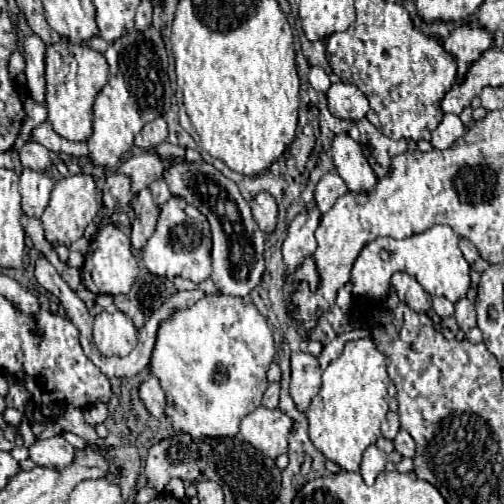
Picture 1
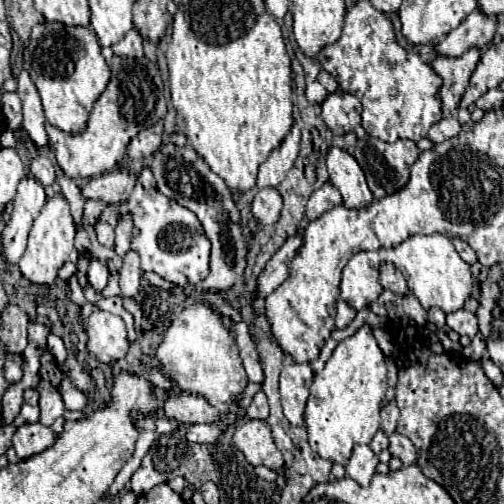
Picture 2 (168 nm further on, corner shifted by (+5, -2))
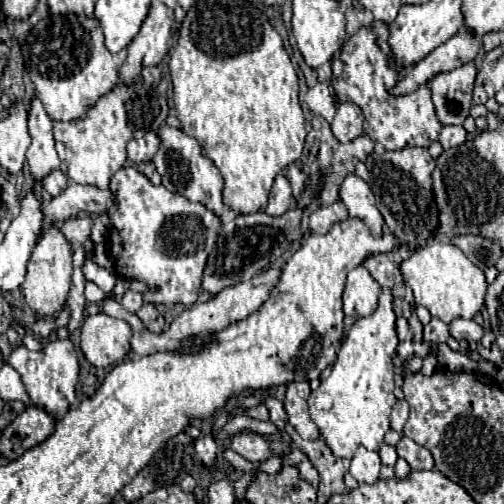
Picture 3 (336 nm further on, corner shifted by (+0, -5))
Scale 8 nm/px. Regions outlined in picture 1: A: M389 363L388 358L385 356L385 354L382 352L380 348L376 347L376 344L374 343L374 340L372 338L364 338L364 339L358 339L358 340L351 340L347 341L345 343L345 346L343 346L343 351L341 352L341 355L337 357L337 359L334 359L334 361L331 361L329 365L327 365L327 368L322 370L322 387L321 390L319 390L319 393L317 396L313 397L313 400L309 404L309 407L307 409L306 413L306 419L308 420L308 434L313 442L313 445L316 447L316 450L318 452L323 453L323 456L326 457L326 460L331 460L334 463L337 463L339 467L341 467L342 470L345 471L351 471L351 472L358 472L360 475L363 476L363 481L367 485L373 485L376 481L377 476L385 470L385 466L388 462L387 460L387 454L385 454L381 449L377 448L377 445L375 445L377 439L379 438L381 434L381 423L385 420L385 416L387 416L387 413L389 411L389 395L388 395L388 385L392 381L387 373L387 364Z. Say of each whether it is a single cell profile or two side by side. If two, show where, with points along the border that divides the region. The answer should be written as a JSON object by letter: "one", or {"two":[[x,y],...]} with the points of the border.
{"A":{"two":[[374,444],[372,443],[362,453],[359,471]]}}

